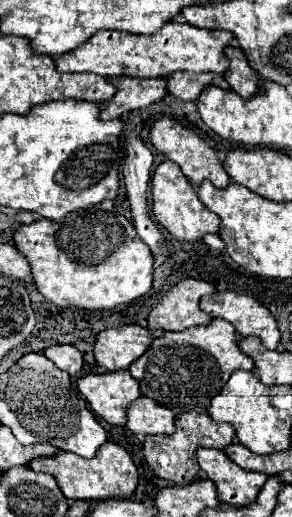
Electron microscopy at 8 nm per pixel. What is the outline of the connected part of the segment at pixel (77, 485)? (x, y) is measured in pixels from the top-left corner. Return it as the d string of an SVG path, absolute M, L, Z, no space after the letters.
M105 442L99 448L99 452L95 454L95 458L91 458L91 460L79 458L77 454L71 454L71 452L57 452L51 458L31 460L29 466L35 472L49 472L57 480L65 498L69 498L69 500L129 498L133 494L133 490L137 488L137 468L135 468L131 456L127 454L127 450L123 446L113 444L113 442Z

